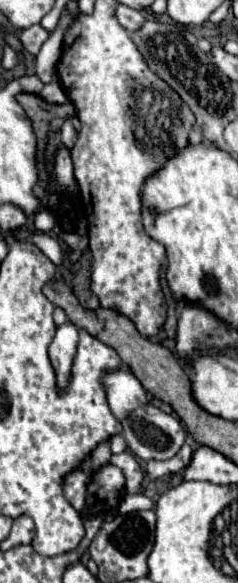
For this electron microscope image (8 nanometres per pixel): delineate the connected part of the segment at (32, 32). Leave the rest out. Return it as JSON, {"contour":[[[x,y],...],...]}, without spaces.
{"contour":[[[40,25],[28,27],[28,29],[24,29],[24,31],[20,33],[20,41],[22,41],[24,49],[26,49],[28,53],[32,53],[32,55],[36,55],[36,53],[40,51],[40,47],[42,47],[42,43],[44,43],[46,39],[48,39],[48,31],[46,31],[44,27],[40,27]]]}

